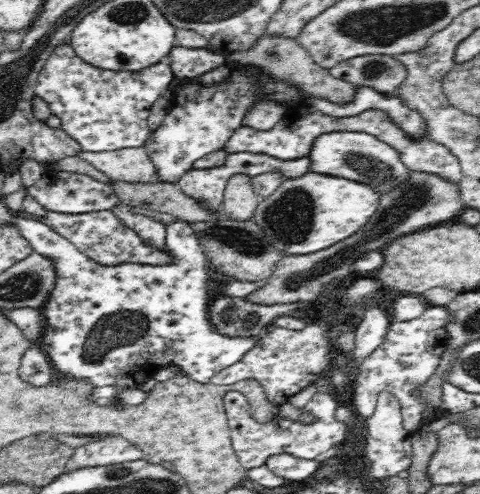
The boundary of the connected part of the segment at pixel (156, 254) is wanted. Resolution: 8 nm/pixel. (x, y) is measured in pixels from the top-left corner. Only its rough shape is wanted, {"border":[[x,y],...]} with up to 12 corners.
{"border":[[110,210],[47,211],[26,217],[52,227],[101,265],[166,266],[174,259],[148,245]]}

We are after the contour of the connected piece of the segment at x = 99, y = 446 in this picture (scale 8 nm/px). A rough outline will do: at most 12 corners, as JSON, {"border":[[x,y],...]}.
{"border":[[99,436],[75,448],[66,469],[144,459],[124,437]]}

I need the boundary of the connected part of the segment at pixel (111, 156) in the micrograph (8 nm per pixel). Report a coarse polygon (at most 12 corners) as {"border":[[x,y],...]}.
{"border":[[143,146],[77,155],[112,181],[161,183]]}

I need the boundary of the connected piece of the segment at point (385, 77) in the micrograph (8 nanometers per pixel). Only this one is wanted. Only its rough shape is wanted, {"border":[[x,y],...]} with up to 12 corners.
{"border":[[366,54],[328,69],[334,78],[392,93],[408,69],[395,56]]}

